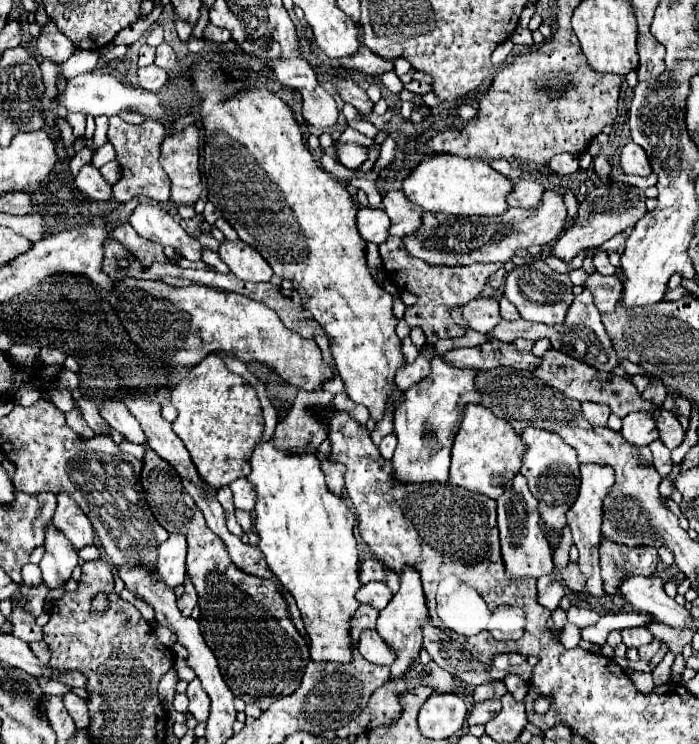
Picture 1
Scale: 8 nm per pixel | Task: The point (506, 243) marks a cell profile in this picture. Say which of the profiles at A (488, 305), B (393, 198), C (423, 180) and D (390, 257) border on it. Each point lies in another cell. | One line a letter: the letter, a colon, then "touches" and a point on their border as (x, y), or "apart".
A: apart
B: touches (419, 227)
C: touches (466, 216)
D: touches (444, 264)

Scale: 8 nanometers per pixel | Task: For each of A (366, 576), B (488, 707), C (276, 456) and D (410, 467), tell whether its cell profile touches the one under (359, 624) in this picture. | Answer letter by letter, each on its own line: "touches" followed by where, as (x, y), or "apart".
A: apart
B: apart
C: touches (350, 625)
D: apart

